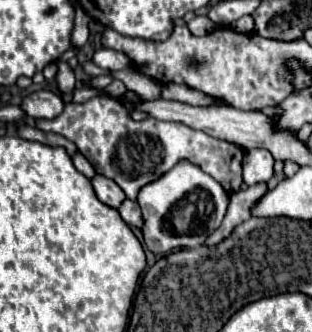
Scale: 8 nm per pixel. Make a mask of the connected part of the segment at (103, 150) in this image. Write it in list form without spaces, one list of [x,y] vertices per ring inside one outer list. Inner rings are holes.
[[[96,95],[86,103],[66,103],[64,111],[54,119],[36,119],[36,127],[42,131],[54,131],[70,139],[78,151],[92,163],[96,173],[102,173],[116,181],[120,189],[132,201],[138,195],[138,189],[146,181],[154,181],[158,173],[172,169],[176,161],[188,159],[198,165],[202,171],[212,175],[228,193],[236,193],[242,183],[242,157],[244,151],[228,141],[218,141],[202,131],[190,129],[184,123],[158,121],[148,117],[146,121],[134,121],[130,111],[120,103],[104,95]]]

